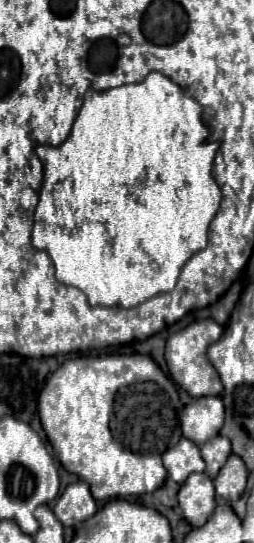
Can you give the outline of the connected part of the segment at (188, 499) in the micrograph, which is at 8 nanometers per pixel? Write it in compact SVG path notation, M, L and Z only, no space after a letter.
M205 473L189 475L189 479L179 489L177 501L179 501L179 509L183 517L193 527L201 527L217 505L213 481Z

